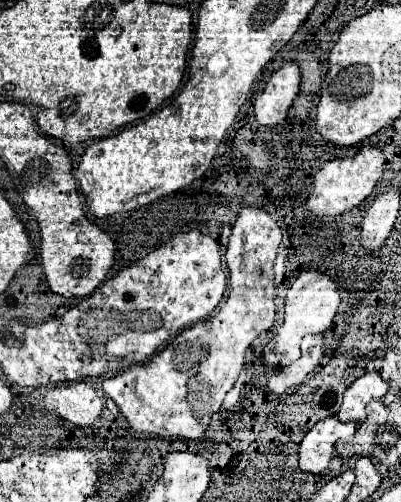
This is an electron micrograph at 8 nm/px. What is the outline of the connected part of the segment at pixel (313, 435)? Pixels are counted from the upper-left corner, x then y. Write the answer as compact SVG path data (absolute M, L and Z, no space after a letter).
M336 416L316 422L300 442L300 460L314 466L328 466L334 456L334 444L340 438L350 438L356 432L356 422L340 422Z

